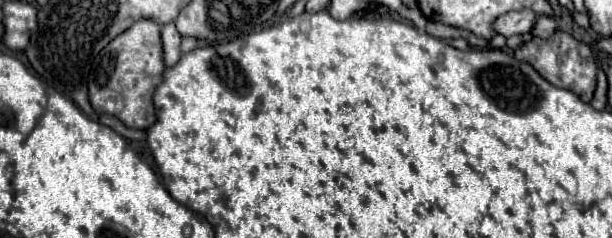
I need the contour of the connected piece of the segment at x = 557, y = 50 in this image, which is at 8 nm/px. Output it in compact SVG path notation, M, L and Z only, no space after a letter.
M556 30L548 38L532 38L528 44L524 44L520 50L514 52L514 56L522 62L528 62L536 68L536 72L546 78L550 84L558 88L566 88L574 94L578 94L584 102L590 102L596 90L596 62L590 46L584 42L572 38L568 32Z

